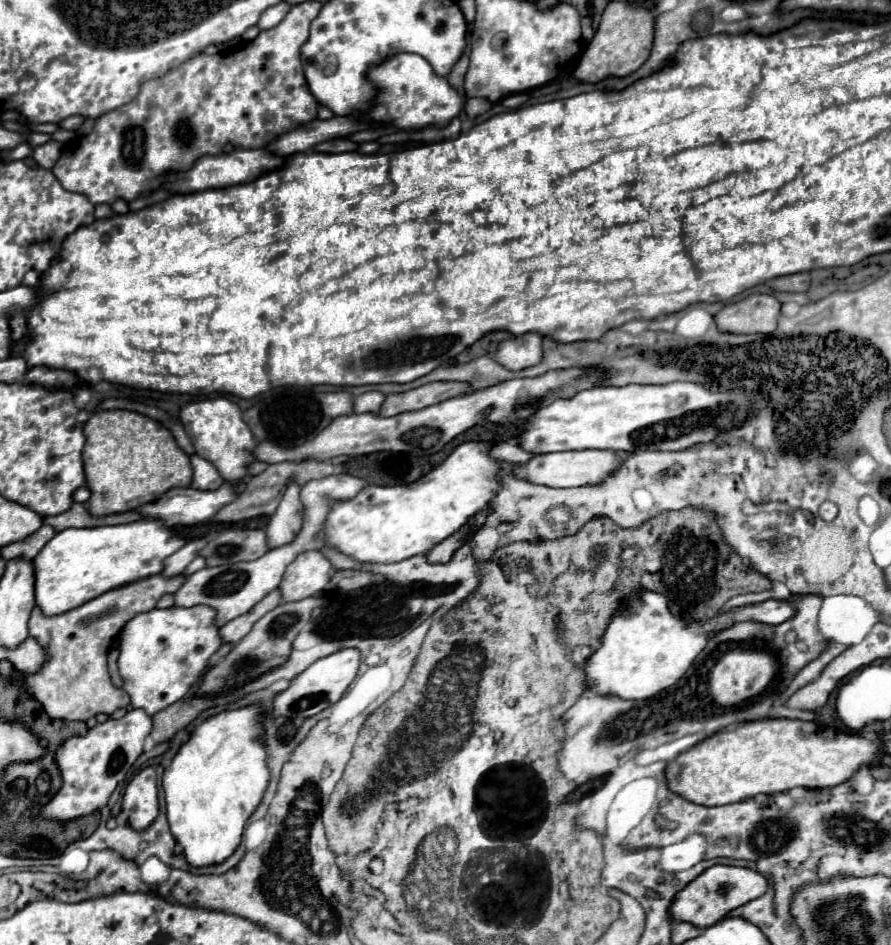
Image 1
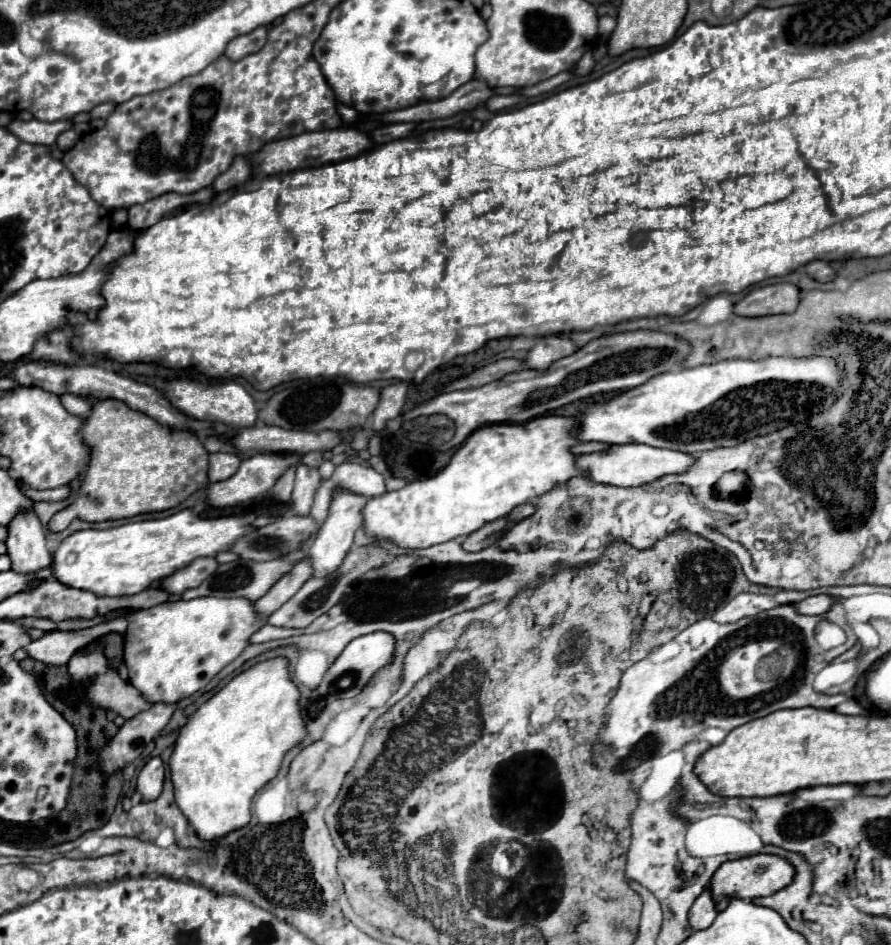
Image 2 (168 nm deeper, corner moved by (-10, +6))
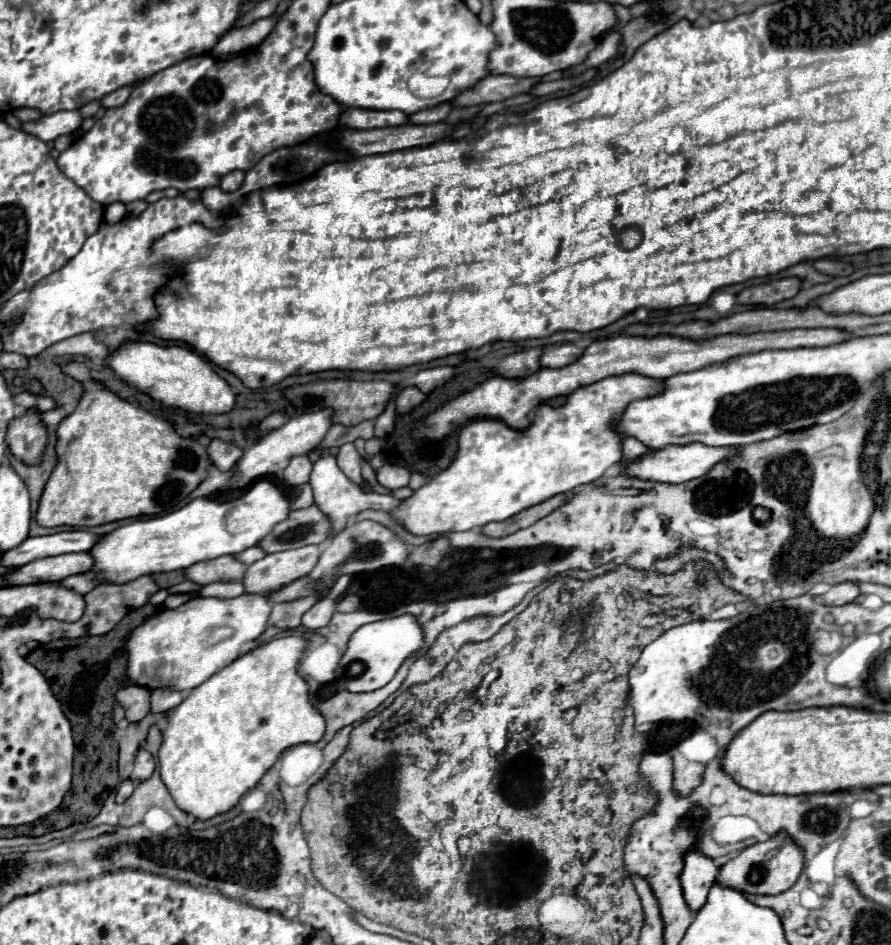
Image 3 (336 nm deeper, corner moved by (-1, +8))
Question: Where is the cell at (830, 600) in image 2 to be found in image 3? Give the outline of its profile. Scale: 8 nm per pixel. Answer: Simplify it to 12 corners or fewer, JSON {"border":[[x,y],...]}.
{"border":[[856,582],[832,586],[820,600],[824,604],[854,602]]}

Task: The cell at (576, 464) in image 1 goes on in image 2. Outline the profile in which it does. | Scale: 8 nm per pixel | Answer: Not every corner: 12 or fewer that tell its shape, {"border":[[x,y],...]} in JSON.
{"border":[[647,444],[581,454],[589,478],[643,486],[685,474],[695,456]]}

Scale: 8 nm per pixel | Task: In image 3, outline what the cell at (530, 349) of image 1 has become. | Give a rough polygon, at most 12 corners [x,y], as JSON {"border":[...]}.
{"border":[[572,342],[546,346],[540,366],[562,368],[582,354]]}

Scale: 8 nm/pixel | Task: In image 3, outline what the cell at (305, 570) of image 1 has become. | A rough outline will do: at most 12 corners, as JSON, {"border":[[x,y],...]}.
{"border":[[334,456],[314,462],[314,502],[332,534],[362,510],[390,512],[400,500],[364,492]]}

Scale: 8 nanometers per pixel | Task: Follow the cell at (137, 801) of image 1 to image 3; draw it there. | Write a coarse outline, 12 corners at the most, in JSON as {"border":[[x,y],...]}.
{"border":[[148,750],[136,754],[130,780],[142,782],[152,776],[156,764]]}

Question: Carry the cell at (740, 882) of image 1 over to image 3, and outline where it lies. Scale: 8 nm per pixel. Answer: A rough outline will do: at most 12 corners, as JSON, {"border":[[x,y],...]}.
{"border":[[786,834],[740,850],[716,882],[780,894],[798,880],[802,850]]}

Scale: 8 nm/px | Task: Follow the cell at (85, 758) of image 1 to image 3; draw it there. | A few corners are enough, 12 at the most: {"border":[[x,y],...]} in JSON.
{"border":[[152,690],[152,712],[166,712],[182,702],[176,690]]}

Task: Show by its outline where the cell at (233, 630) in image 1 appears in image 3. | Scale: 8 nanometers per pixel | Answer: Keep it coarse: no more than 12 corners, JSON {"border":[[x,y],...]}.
{"border":[[320,546],[264,556],[244,574],[246,592],[266,596],[306,576]]}

